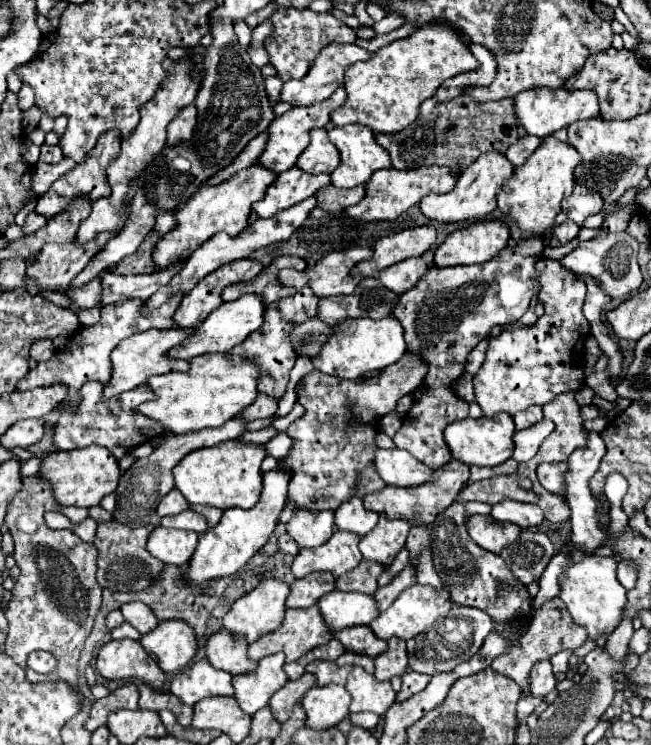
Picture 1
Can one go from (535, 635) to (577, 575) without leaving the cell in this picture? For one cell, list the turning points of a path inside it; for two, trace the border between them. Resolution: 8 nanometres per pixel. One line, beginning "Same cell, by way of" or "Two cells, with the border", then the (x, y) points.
Two cells, with the border (558, 597), (566, 603), (568, 612), (570, 612), (574, 622), (578, 626), (586, 628), (589, 639)

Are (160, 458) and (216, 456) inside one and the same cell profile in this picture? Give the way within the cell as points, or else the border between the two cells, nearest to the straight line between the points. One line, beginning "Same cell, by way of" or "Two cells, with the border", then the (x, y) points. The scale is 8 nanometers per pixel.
Two cells, with the border (175, 487), (172, 470), (190, 452), (195, 452), (200, 448), (211, 448), (228, 440), (235, 440)

